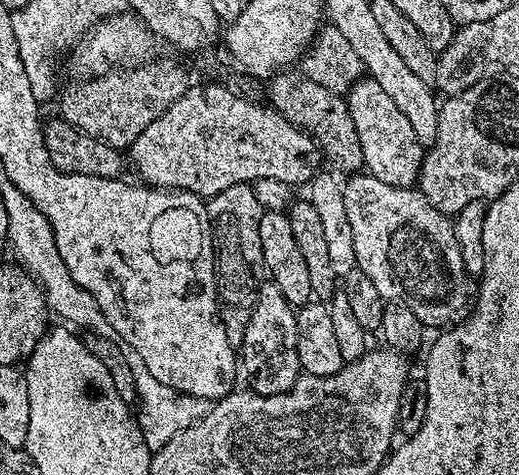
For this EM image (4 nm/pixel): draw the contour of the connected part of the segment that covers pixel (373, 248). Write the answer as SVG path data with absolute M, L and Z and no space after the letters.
M367 172L353 173L347 180L349 180L349 182L346 182L344 186L346 216L350 220L350 232L354 232L354 256L356 257L358 269L362 272L366 272L366 276L370 276L370 281L373 282L374 288L378 288L378 292L385 300L390 302L404 302L406 308L413 310L414 316L418 316L418 320L422 320L422 324L425 328L432 328L432 326L444 328L449 324L464 321L474 309L474 282L462 260L458 236L454 236L453 219L449 217L449 215L439 211L438 208L431 206L423 194L420 193L419 189L409 188L407 186L387 186L386 184L382 184L382 180L378 180Z

